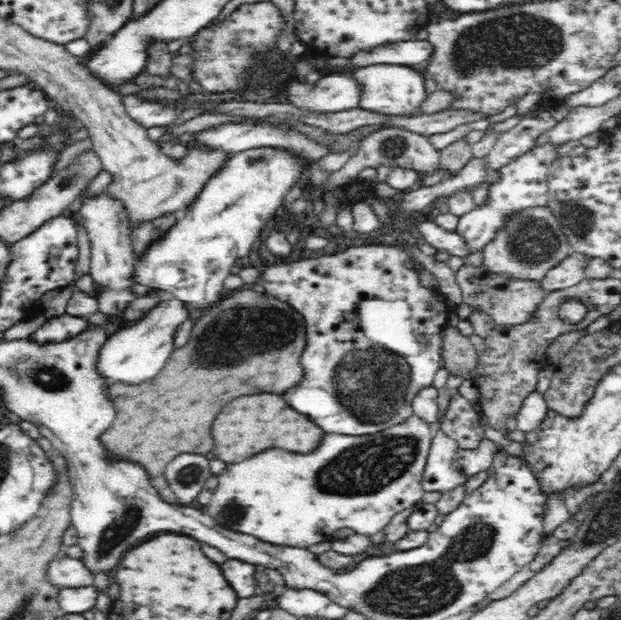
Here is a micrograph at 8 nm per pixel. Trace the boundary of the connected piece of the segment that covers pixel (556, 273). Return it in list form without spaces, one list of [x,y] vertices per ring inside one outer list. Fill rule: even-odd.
[[[573,251],[544,275],[541,280],[544,288],[551,293],[583,282],[587,279],[587,268],[591,260],[587,254]]]

